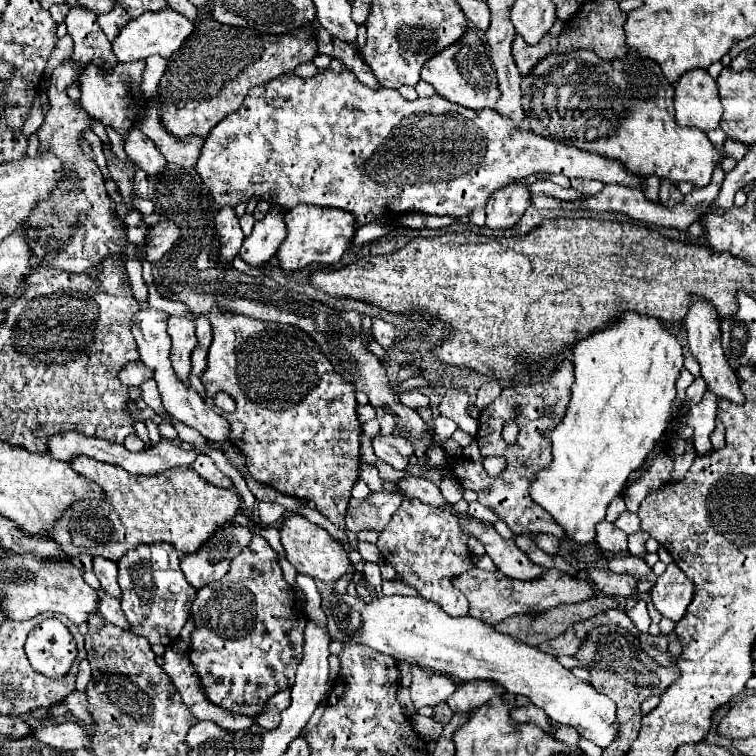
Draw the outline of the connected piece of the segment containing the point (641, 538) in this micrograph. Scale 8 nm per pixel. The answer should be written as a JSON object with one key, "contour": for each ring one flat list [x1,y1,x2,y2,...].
{"contour":[[638,530,636,534,628,536,628,550,630,550,630,554,642,556,644,554,644,542,646,542,646,538,648,538,646,530]]}

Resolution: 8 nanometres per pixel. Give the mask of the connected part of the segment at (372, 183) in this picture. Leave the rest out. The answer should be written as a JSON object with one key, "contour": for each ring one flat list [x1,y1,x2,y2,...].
{"contour":[[322,70,318,72,314,78,298,78,296,74,284,74,274,78,272,82,268,82,266,86,256,86,254,90,250,90,242,102,242,106,228,114,206,138,200,158,196,162,196,170,208,190,208,194,214,200,216,210,222,210,224,206,236,208,240,202,248,202,252,198,256,200,266,200,272,206,284,208,284,210,292,210,296,204,316,204,316,206,326,206,326,208,340,208,346,210,350,214,354,214,356,218,356,226,364,226,372,220,388,218,390,214,404,214,404,212,422,212,422,214,436,214,436,216,454,216,454,218,464,218,472,212,472,208,476,206,484,206,486,200,500,188,504,188,510,182,518,182,524,180,530,174,536,172,548,172,548,174,562,174,566,178,592,178,592,180,602,180,604,184,610,182,622,182,626,186,638,186,642,188,642,178,634,178,632,174,626,174,624,166,618,166,618,162,610,160,610,158,602,158,598,154,590,154,572,146,566,146,562,142,554,142,550,138,544,138,532,130,526,128,518,128,518,136,516,136,516,128,514,122,502,114,498,114,496,110,466,110,458,104,446,102,442,96,432,96,432,98,418,98,414,102,408,102,400,96,398,90,370,90,368,86,360,84,360,80,350,72,350,70,342,70,342,72,332,72]]}

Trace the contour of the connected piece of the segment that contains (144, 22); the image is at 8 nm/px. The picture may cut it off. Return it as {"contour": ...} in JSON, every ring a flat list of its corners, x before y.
{"contour":[[164,8,160,12,142,14,136,20,130,20,120,30,116,40,112,42,112,52,120,62,136,62,136,60,144,60,152,54,162,56,162,58,170,58,182,46,182,42,190,36,192,30,194,30,194,24,188,22,188,18,184,18,182,14,178,14,176,10,170,10,170,8]]}

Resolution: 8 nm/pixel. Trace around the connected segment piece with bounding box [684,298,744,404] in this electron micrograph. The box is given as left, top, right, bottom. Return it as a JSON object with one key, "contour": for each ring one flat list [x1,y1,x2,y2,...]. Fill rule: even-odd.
{"contour":[[694,298,690,310,688,310,686,318,684,318,684,328,688,332,690,352,700,364,700,374,702,374,702,378,706,382,706,388,710,392,714,392,718,398,726,398,730,402,744,404,744,394,740,392,738,378,736,378,734,370,730,366,726,366,726,358,724,358,724,352,722,352,722,346,720,346,720,322,718,322,716,310,710,308,710,304,700,302,698,298]]}

